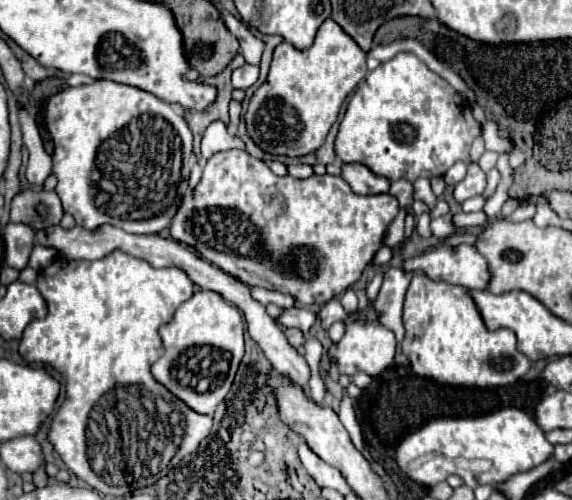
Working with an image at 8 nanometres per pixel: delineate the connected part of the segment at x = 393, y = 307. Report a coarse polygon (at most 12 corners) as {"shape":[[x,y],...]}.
{"shape":[[387,268],[373,302],[381,324],[401,342],[401,310],[411,276]]}

